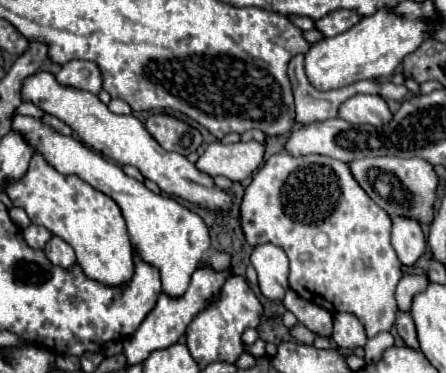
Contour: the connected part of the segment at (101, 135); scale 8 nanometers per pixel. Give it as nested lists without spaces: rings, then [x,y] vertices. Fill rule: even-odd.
[[[34,73],[24,81],[22,87],[22,99],[32,101],[38,107],[42,107],[46,113],[62,119],[66,125],[70,125],[80,139],[92,147],[94,151],[102,153],[108,159],[114,159],[120,165],[134,165],[146,179],[154,181],[162,193],[180,197],[188,203],[194,203],[202,209],[208,209],[210,213],[230,211],[234,195],[226,189],[220,189],[210,175],[204,175],[194,163],[190,163],[180,153],[164,151],[156,139],[146,131],[144,123],[138,121],[134,115],[116,115],[112,113],[96,95],[72,87],[60,85],[54,75],[50,73]]]

